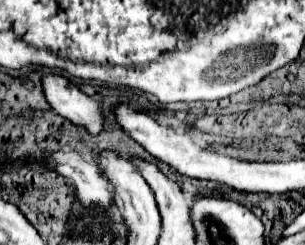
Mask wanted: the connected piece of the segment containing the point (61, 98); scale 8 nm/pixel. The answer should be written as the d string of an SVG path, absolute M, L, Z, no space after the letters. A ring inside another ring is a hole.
M48 74L42 78L42 90L52 110L56 110L60 116L66 116L78 126L86 126L92 134L98 134L102 130L102 114L100 104L78 90L68 78L58 74Z

